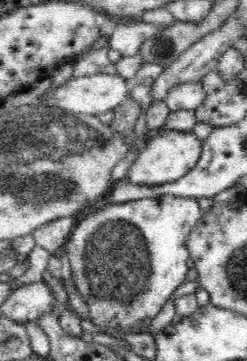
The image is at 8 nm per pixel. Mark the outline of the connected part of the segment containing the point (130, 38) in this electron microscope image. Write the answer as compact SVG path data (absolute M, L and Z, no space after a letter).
M142 19L117 24L109 38L109 45L113 50L118 50L122 57L139 55L141 45L159 30L161 28Z

